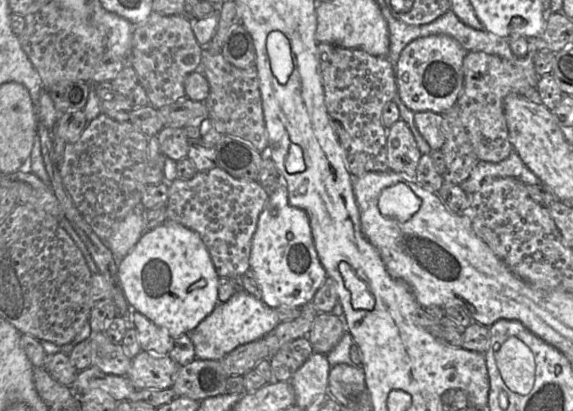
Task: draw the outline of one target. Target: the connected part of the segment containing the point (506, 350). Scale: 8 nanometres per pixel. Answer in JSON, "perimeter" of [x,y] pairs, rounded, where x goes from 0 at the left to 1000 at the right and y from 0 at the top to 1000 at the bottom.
{"perimeter":[[[888,820],[864,861],[880,934],[895,954],[921,959],[934,927],[934,876],[925,847],[908,825]]]}

